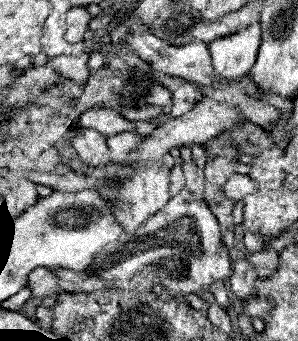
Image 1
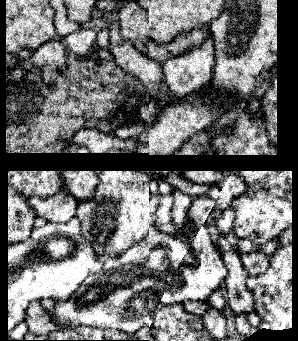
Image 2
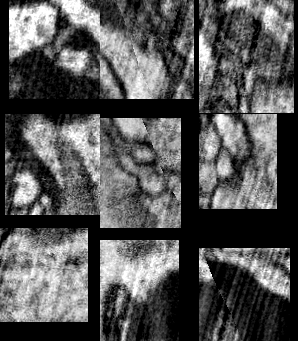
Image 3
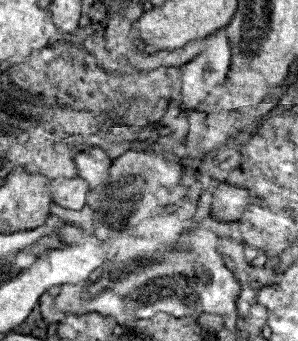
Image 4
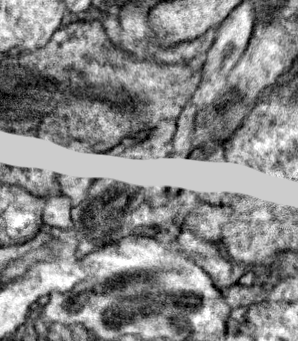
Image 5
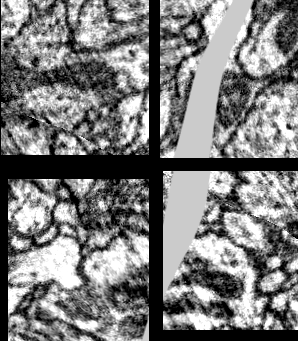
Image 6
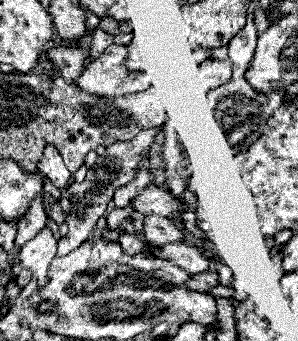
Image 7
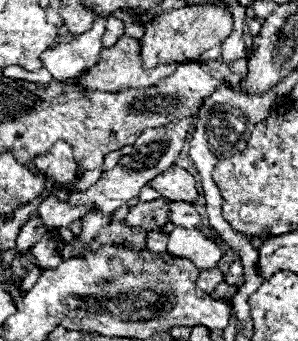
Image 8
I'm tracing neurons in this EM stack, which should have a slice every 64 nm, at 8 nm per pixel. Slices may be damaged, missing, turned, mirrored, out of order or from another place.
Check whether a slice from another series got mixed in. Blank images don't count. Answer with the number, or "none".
3

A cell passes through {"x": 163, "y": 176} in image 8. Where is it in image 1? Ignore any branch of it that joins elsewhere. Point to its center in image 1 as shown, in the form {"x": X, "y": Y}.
{"x": 240, "y": 186}

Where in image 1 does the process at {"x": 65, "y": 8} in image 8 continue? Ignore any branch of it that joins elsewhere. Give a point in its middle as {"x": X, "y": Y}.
{"x": 78, "y": 20}

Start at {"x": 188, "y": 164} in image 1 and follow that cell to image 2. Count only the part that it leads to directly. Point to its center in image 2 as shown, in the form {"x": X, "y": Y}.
{"x": 163, "y": 217}

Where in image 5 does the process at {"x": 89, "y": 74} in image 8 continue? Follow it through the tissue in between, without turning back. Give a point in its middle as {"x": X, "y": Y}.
{"x": 138, "y": 39}

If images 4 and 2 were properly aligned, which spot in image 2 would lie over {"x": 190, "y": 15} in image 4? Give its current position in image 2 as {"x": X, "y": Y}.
{"x": 175, "y": 10}

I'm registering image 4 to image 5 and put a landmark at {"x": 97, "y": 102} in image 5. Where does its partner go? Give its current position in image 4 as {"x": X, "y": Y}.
{"x": 81, "y": 113}

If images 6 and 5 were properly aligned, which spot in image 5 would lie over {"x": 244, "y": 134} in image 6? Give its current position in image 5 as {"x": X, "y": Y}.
{"x": 237, "y": 148}

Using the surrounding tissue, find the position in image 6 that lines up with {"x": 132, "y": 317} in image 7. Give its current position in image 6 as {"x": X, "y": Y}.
{"x": 198, "y": 314}

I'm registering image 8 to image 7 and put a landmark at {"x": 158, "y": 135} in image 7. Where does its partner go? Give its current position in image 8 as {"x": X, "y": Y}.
{"x": 189, "y": 123}

